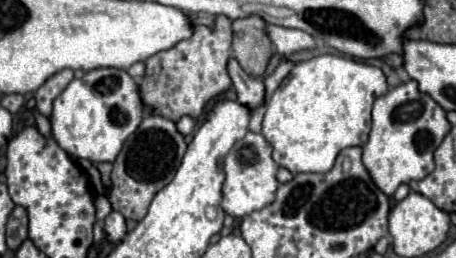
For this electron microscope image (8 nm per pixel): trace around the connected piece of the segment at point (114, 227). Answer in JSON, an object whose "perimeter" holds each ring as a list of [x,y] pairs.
{"perimeter":[[[112,211],[104,219],[104,231],[106,231],[106,235],[108,235],[110,241],[120,241],[126,235],[126,219],[122,217],[122,213]]]}

